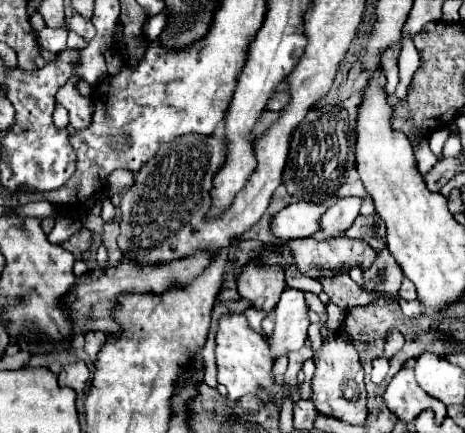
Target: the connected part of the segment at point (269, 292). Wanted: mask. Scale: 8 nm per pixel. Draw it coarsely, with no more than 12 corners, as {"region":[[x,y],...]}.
{"region":[[249,261],[237,275],[239,295],[273,309],[285,289],[279,265]]}

